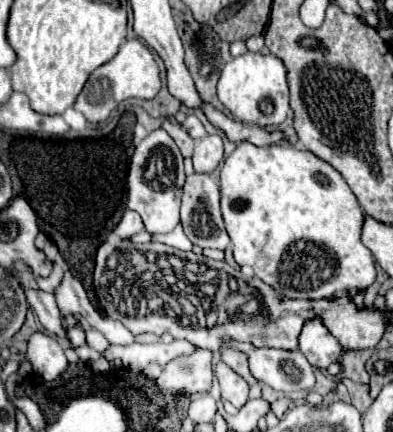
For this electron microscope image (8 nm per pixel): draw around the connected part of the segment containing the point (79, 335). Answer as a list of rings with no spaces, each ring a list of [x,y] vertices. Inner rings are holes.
[[[77,322],[76,326],[67,332],[72,347],[80,347],[86,345],[85,332],[82,325]]]

